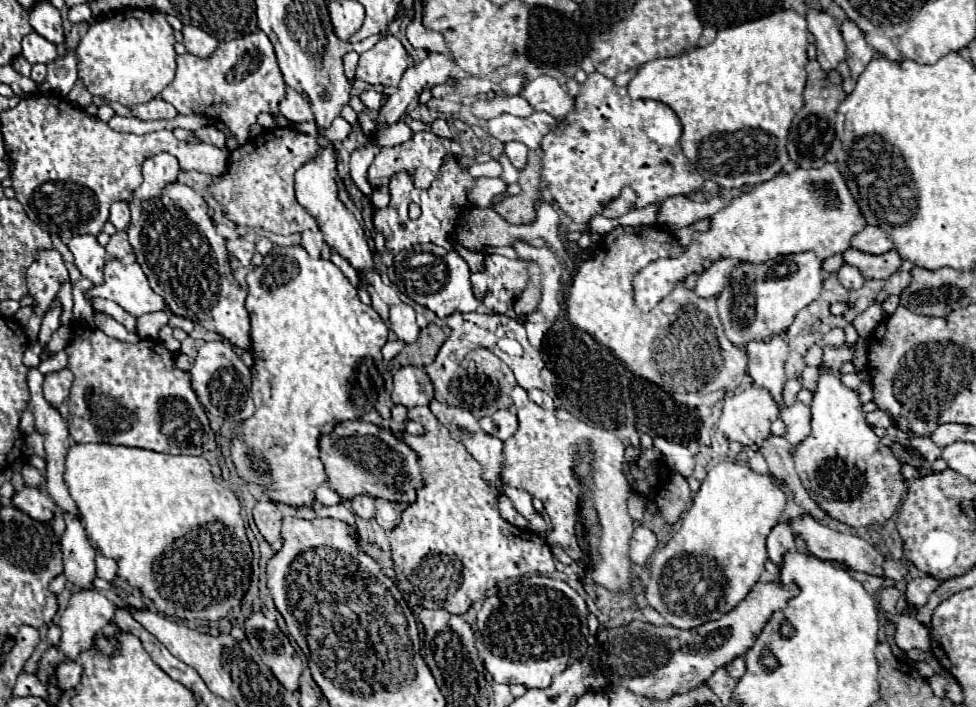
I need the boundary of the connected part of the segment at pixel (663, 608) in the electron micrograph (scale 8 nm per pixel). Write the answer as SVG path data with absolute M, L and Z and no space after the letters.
M729 461L713 467L679 531L651 561L647 603L679 629L693 629L733 611L765 571L765 539L779 523L785 503L787 495L771 475L759 475L747 465Z

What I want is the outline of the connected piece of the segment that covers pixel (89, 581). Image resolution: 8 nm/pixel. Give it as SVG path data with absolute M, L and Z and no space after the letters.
M65 513L67 529L61 537L61 551L65 563L65 577L79 589L93 589L95 581L95 547L89 543L87 533L79 519Z

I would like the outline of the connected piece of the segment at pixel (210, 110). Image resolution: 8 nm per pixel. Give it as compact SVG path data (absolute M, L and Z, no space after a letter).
M263 31L245 35L241 39L223 41L209 59L191 53L177 55L177 73L161 97L171 103L177 113L199 113L223 121L223 125L245 145L249 141L249 125L257 121L259 113L277 113L277 105L285 95L285 81L273 55L273 45Z

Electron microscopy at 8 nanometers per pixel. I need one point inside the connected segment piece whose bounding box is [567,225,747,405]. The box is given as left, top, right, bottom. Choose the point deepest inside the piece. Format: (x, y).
(680, 345)

